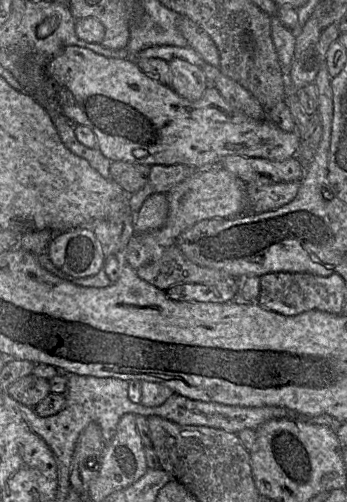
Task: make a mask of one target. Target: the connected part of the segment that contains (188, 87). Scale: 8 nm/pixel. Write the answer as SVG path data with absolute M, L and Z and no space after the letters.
M173 58L168 64L171 72L170 87L189 101L201 99L209 86L202 69L181 58Z

